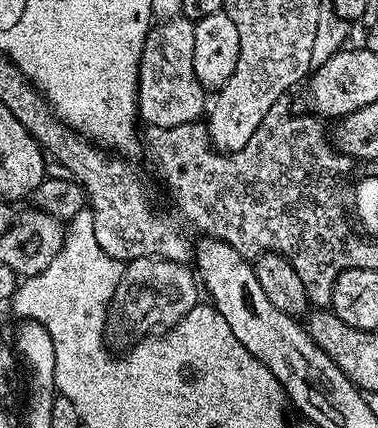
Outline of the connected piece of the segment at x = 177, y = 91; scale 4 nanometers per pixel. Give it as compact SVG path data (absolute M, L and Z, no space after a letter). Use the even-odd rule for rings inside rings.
M181 16L161 21L148 31L144 55L140 57L138 118L141 123L149 122L152 128L165 130L178 124L190 124L205 113L206 87L194 72L195 27L192 19Z

